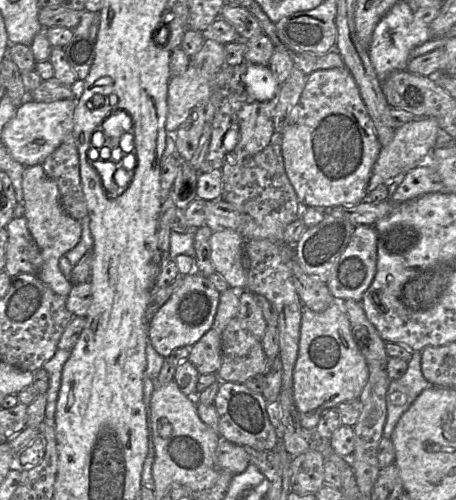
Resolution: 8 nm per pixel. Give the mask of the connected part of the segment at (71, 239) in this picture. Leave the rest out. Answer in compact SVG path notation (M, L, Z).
M42 164L26 166L22 176L24 217L28 229L40 248L43 264L38 278L54 293L67 297L72 283L59 267L59 259L73 249L81 238L81 223L63 208L58 186L44 171Z

